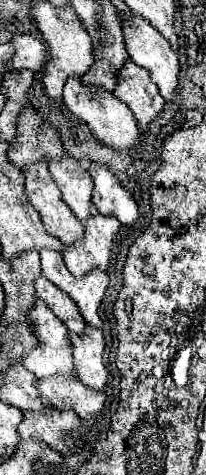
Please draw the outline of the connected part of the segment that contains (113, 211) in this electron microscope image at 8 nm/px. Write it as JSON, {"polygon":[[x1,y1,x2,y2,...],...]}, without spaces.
{"polygon":[[91,164,93,178,93,204,99,214,115,216,123,226,131,226,139,220,139,210,131,194,121,186,121,182,103,164]]}

